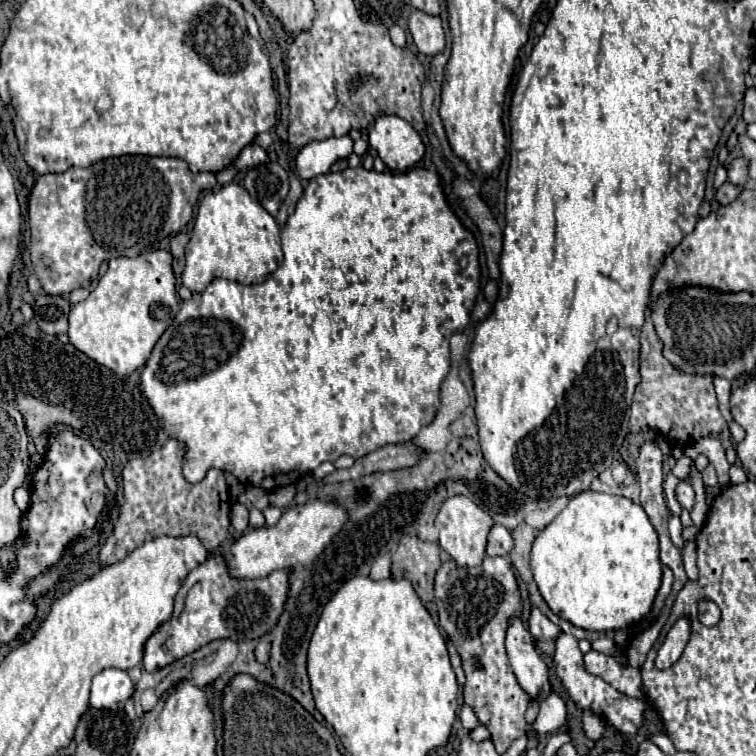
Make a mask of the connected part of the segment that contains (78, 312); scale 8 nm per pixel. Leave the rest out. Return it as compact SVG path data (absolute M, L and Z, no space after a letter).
M152 250L136 258L112 258L108 272L100 278L90 296L72 304L68 336L80 352L86 352L86 356L98 364L118 374L132 374L146 364L154 344L174 322L178 310L180 304L170 252Z

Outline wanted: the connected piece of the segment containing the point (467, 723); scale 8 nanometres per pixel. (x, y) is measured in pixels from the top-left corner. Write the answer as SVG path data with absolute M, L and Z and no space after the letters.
M462 706L462 710L460 710L460 722L462 722L462 726L466 728L466 730L472 730L472 728L476 728L478 726L478 718L474 716L474 710L470 708L470 706Z

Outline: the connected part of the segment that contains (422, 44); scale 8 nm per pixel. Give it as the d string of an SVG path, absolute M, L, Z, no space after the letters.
M412 10L408 26L410 26L410 34L414 38L414 44L418 46L418 50L422 54L436 56L438 52L444 50L446 38L444 38L440 16L432 16L422 10Z

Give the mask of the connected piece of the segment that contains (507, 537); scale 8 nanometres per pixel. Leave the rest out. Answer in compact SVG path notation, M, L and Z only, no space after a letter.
M494 524L494 528L488 534L486 554L488 556L508 556L512 548L514 548L512 534L502 524Z

